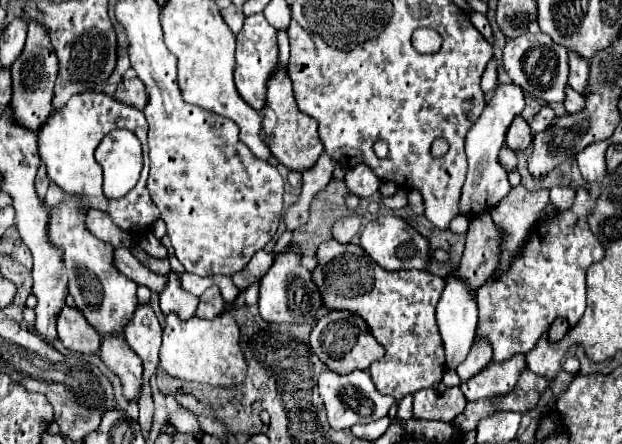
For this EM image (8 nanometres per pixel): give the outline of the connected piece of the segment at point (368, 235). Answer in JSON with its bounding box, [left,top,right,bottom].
[359,216,429,270]

